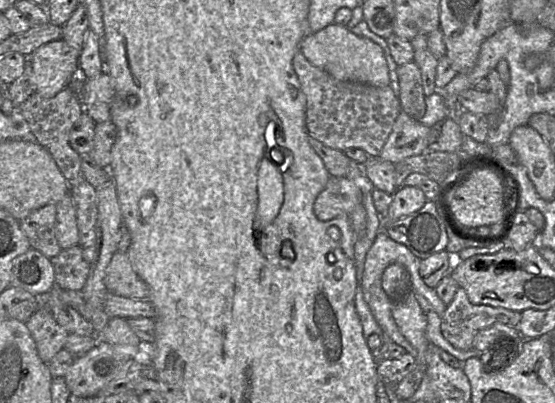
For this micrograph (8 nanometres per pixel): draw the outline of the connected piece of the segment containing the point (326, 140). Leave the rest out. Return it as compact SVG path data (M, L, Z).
M300 48L292 64L306 96L305 121L309 135L330 148L340 151L360 148L370 158L378 158L401 111L399 98L393 89L337 80L313 65Z

